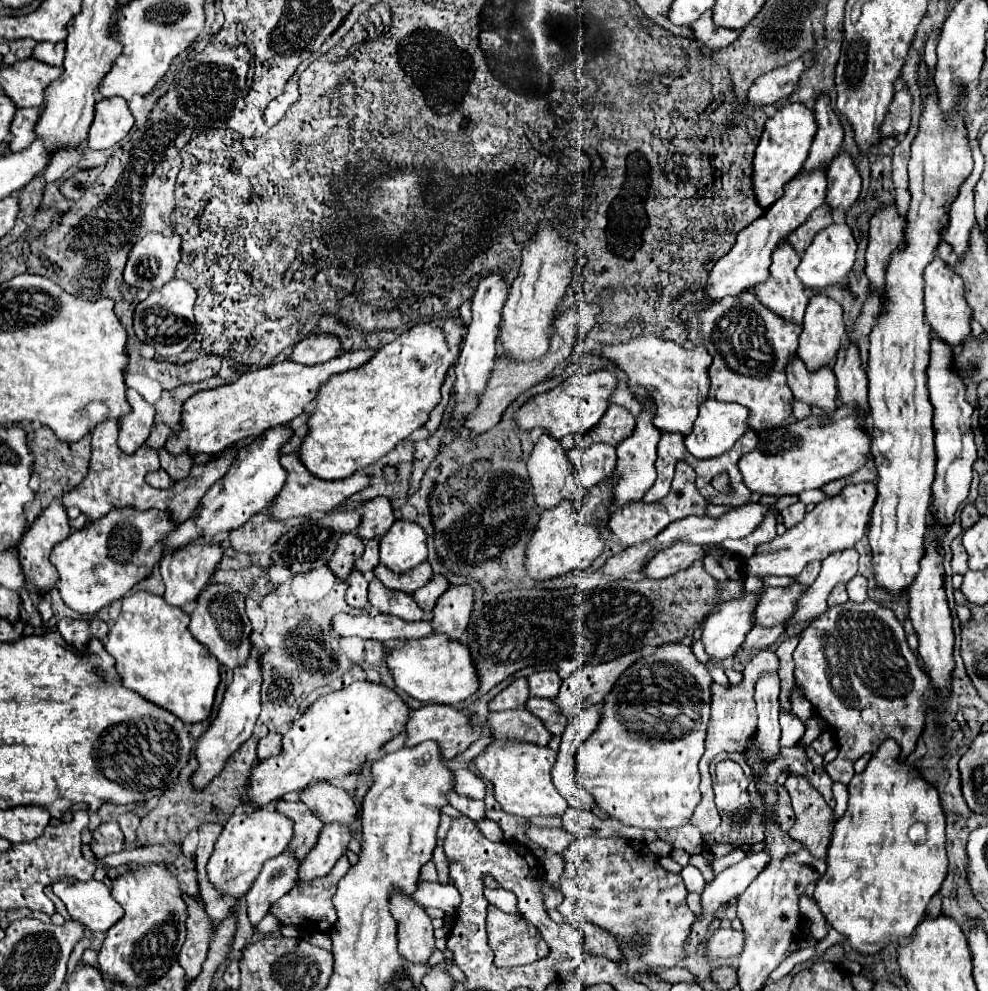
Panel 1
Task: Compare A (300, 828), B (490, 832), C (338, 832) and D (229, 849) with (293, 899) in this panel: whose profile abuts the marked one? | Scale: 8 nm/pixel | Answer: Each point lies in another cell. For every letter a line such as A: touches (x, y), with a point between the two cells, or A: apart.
A: apart
B: apart
C: touches (322, 877)
D: apart

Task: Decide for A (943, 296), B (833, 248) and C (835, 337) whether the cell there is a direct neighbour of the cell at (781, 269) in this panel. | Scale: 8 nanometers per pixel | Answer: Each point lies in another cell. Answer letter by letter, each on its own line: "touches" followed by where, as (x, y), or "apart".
A: apart
B: touches (798, 277)
C: touches (805, 310)

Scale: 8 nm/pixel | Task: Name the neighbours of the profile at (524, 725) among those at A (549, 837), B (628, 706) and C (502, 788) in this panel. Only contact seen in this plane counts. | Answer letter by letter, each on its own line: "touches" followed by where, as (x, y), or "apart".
A: apart
B: apart
C: touches (521, 740)

